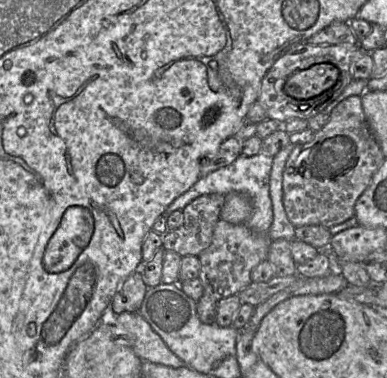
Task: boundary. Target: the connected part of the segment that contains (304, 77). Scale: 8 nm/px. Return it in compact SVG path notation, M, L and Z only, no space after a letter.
M318 63L293 72L284 84L284 92L294 99L308 99L332 88L340 76L333 63Z

